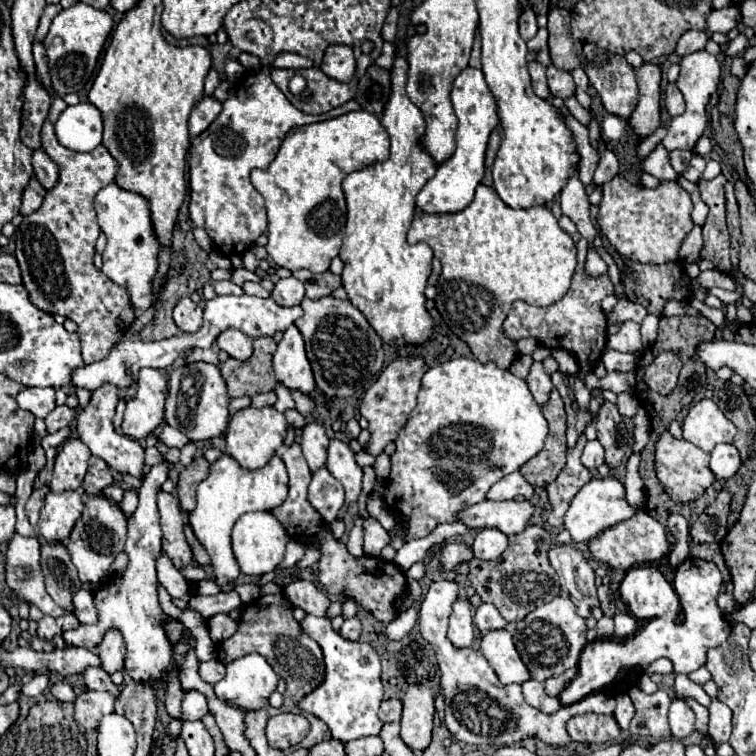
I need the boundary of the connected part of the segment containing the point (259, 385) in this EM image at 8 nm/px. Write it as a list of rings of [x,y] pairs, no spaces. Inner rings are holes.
[[[271,336],[253,340],[253,354],[247,360],[227,358],[221,364],[221,376],[227,382],[229,396],[255,396],[259,392],[271,392],[277,386],[277,378],[271,368],[271,356],[277,344]]]

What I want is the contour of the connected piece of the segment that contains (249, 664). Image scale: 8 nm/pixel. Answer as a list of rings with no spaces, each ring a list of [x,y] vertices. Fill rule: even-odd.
[[[247,654],[243,658],[229,662],[225,678],[219,680],[213,688],[215,688],[215,694],[229,704],[235,704],[243,710],[259,710],[269,704],[269,694],[277,688],[277,680],[279,680],[277,674],[261,654]]]

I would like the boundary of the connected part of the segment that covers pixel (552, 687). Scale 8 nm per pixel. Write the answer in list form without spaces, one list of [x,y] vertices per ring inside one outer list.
[[[573,668],[573,670],[567,670],[567,672],[559,674],[559,676],[553,676],[553,678],[545,680],[545,692],[547,692],[549,696],[559,696],[561,690],[575,678],[575,674],[577,674],[577,670]]]

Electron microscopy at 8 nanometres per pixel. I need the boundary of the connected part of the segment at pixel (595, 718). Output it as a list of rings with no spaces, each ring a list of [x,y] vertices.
[[[585,714],[575,716],[567,722],[567,732],[573,738],[573,742],[579,744],[603,744],[611,742],[619,736],[619,726],[613,716],[601,716],[601,714]]]

